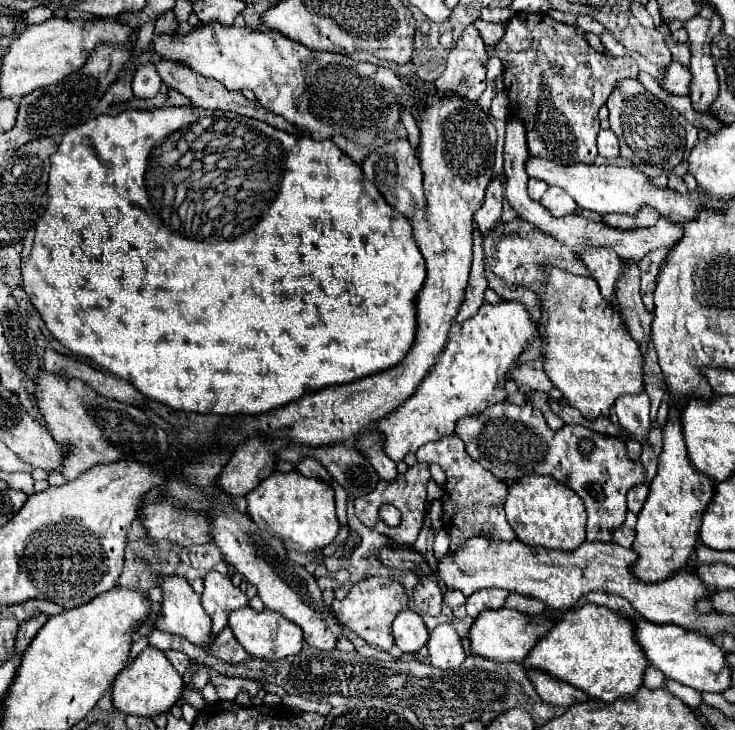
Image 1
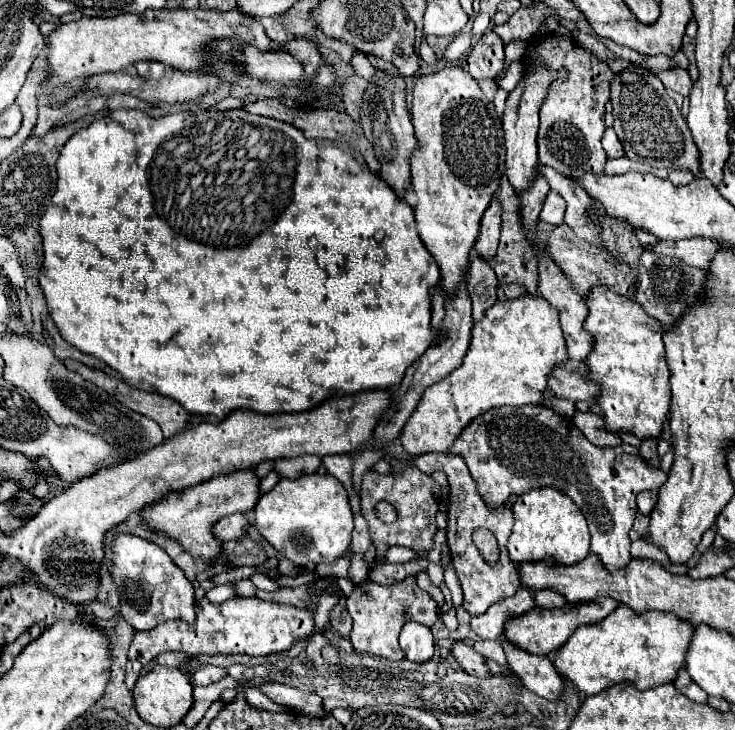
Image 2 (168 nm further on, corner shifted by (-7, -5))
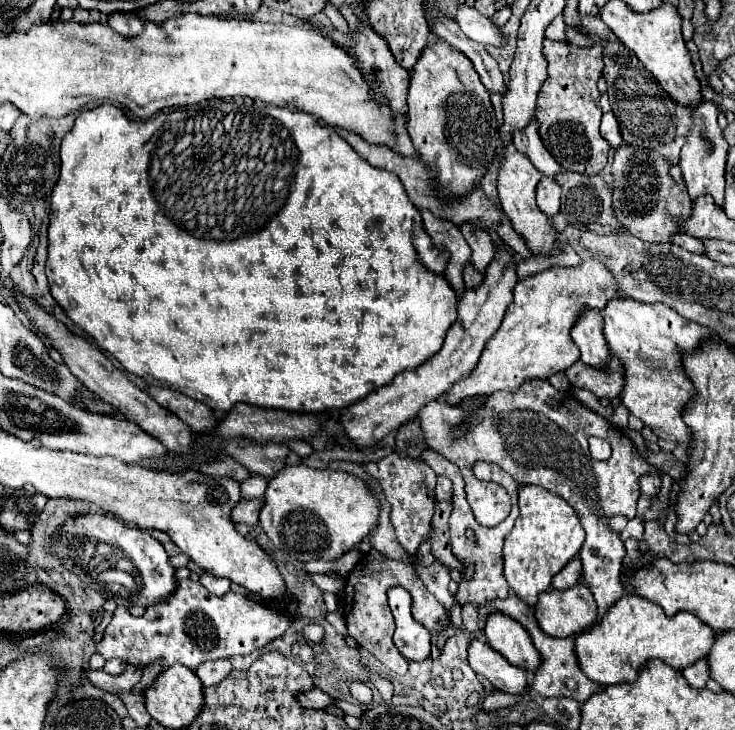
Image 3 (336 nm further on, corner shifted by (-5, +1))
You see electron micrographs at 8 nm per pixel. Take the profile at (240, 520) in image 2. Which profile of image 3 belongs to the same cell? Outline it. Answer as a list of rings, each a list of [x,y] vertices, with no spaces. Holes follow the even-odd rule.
[[[251,498],[251,500],[239,500],[239,504],[233,508],[233,522],[239,524],[249,524],[249,526],[257,526],[259,524],[259,512],[263,508],[263,500],[261,498]]]

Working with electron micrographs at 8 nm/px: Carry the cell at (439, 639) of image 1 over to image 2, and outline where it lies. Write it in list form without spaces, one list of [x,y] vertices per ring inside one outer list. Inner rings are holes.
[[[455,640],[451,646],[451,654],[455,658],[455,662],[461,666],[461,670],[473,674],[473,676],[489,676],[489,670],[485,666],[485,658],[481,654],[477,654],[471,646],[467,646],[463,640]]]

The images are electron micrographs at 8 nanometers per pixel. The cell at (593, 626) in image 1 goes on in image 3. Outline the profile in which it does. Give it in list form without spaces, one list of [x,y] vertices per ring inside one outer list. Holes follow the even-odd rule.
[[[625,594],[621,596],[621,600],[617,604],[613,604],[607,612],[607,616],[595,624],[593,628],[581,632],[575,638],[575,650],[577,650],[577,660],[581,670],[595,682],[599,684],[631,684],[637,678],[637,670],[641,664],[645,664],[651,658],[659,658],[665,664],[669,664],[675,670],[683,670],[687,666],[691,666],[693,662],[707,658],[707,650],[711,650],[711,642],[715,642],[715,630],[711,630],[711,626],[707,626],[705,622],[699,622],[699,618],[695,618],[691,612],[677,612],[675,616],[665,616],[665,612],[649,600],[639,598],[637,594]]]

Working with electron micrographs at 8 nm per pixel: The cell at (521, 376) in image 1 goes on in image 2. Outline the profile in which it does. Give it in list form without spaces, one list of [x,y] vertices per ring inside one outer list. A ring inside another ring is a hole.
[[[565,360],[553,368],[547,380],[547,388],[563,400],[571,402],[593,402],[597,396],[597,384],[591,384],[585,380],[587,368],[583,362],[577,360]]]

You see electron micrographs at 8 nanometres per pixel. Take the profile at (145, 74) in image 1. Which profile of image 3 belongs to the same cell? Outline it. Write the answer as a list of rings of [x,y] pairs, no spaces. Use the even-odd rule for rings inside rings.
[[[119,10],[119,12],[115,12],[115,14],[109,14],[107,24],[109,24],[111,28],[115,28],[119,34],[127,36],[127,38],[137,36],[137,34],[143,32],[143,20],[141,20],[135,12],[123,14],[123,12]]]

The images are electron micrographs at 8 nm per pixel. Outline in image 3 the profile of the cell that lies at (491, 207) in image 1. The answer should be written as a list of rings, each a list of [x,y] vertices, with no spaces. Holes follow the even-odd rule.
[[[463,224],[461,226],[461,234],[467,240],[469,248],[471,248],[471,264],[475,270],[485,272],[485,268],[489,266],[493,254],[495,254],[495,246],[493,240],[489,236],[489,232],[483,232],[481,228],[475,228],[471,224]]]

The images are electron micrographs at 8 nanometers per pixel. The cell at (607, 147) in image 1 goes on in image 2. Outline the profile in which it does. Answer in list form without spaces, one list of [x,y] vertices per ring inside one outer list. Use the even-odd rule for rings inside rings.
[[[607,128],[603,134],[603,148],[607,158],[621,158],[623,156],[623,146],[617,138],[617,134],[613,132],[613,128]]]

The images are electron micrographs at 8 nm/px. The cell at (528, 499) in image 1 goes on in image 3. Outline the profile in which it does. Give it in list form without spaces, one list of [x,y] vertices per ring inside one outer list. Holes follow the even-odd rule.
[[[523,486],[519,490],[519,518],[515,528],[505,538],[503,558],[505,558],[505,580],[511,590],[527,602],[527,606],[537,604],[537,596],[551,586],[553,576],[579,554],[585,542],[585,530],[579,524],[575,510],[559,496],[549,494],[541,486]]]

